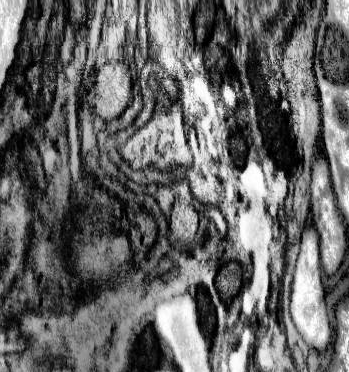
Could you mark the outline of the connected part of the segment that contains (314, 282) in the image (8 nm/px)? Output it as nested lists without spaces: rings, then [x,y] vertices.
[[[313,226],[305,228],[303,238],[301,238],[301,252],[297,258],[297,268],[295,268],[295,278],[293,278],[293,290],[291,290],[291,318],[299,330],[299,334],[303,336],[303,340],[319,350],[325,352],[331,336],[333,336],[333,328],[329,324],[327,318],[327,308],[325,308],[325,288],[321,282],[321,254],[319,254],[319,234]]]

